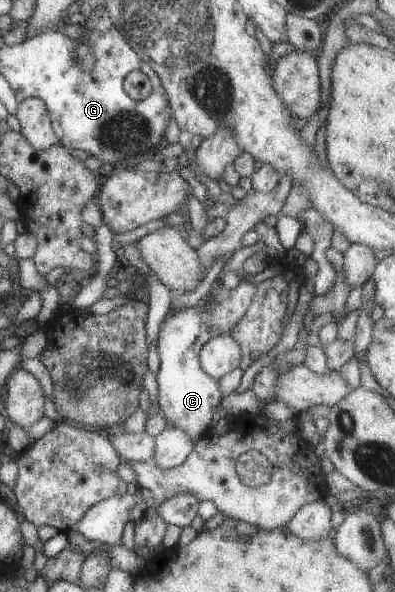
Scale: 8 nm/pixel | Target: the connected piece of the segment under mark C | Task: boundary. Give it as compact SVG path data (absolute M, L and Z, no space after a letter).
M240 280L236 287L228 289L222 284L212 282L209 294L202 298L201 306L187 305L185 308L165 313L159 323L155 349L159 355L159 370L155 374L157 381L157 403L164 417L172 421L173 427L185 431L193 443L202 435L207 435L210 420L221 412L217 379L211 378L201 370L199 362L200 348L211 338L229 329L248 309L255 292L256 283Z

